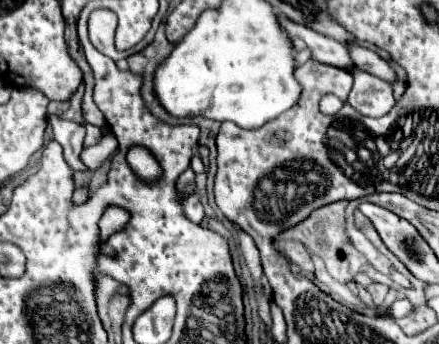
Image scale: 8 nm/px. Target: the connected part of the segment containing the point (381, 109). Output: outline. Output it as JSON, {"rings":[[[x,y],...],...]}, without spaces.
{"rings":[[[357,67],[351,71],[351,75],[353,75],[355,83],[347,97],[347,103],[355,111],[359,111],[361,115],[367,115],[367,117],[387,115],[387,111],[391,111],[391,107],[395,105],[391,85]]]}

